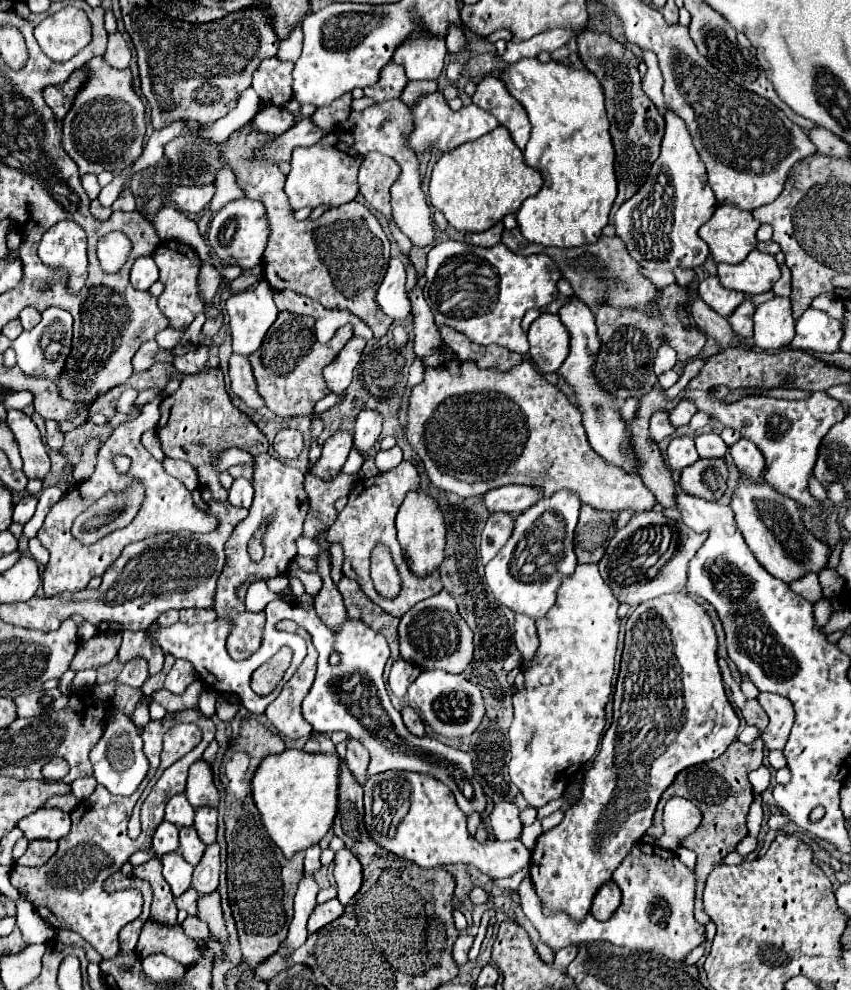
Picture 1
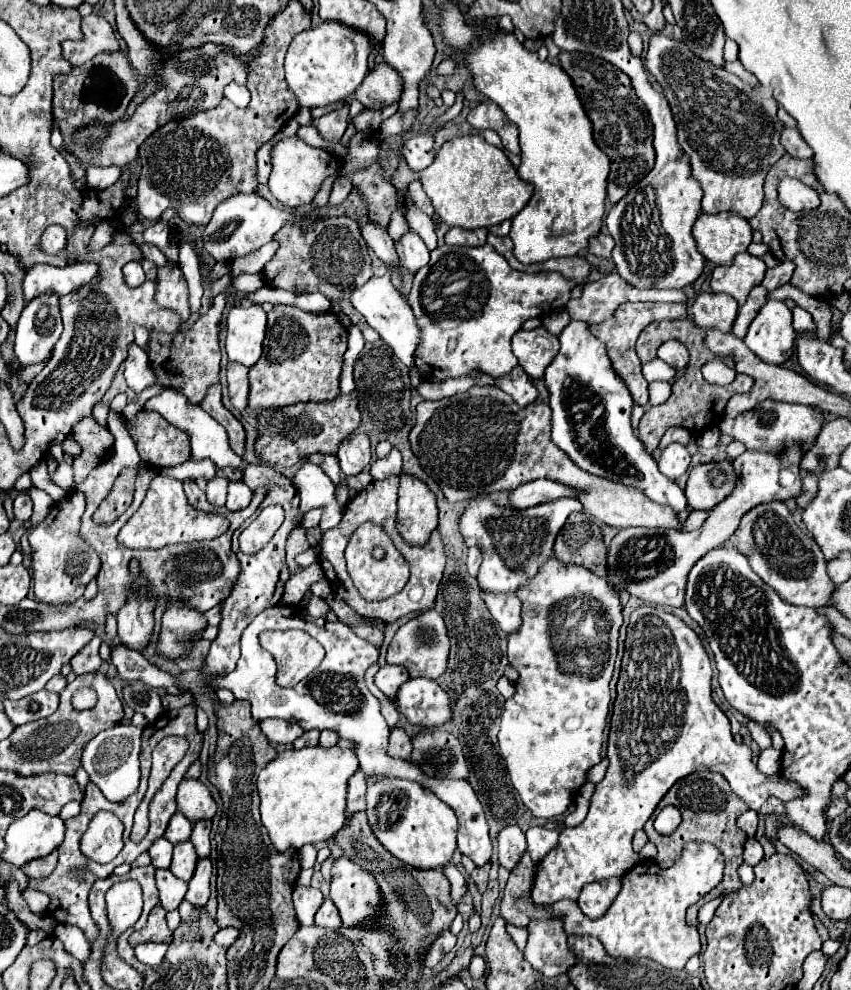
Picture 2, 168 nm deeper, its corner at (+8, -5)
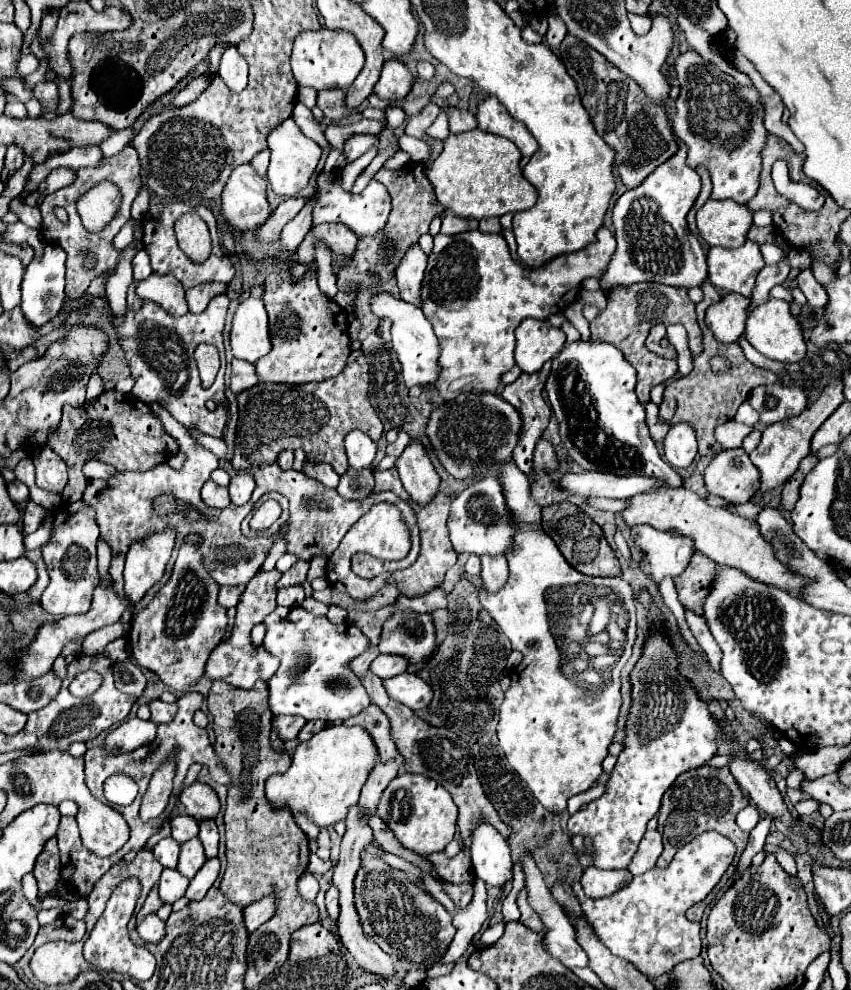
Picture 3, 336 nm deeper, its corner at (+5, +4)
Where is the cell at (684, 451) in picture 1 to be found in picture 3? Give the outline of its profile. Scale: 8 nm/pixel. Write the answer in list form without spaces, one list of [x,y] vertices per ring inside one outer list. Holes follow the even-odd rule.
[[[676,423],[664,437],[664,459],[678,469],[688,467],[698,451],[696,431],[688,423]]]

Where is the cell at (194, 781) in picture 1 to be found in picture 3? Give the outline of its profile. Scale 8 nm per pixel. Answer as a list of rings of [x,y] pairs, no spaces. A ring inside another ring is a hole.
[[[192,783],[182,789],[180,801],[184,805],[186,815],[194,817],[196,821],[206,821],[206,819],[216,819],[220,811],[220,801],[216,791],[206,785],[206,783]]]

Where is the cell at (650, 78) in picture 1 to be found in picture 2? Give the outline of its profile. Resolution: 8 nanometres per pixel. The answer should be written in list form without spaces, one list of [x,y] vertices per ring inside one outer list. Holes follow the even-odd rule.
[[[631,31],[628,37],[628,44],[631,53],[634,56],[640,56],[643,52],[644,46],[640,34],[636,31]]]

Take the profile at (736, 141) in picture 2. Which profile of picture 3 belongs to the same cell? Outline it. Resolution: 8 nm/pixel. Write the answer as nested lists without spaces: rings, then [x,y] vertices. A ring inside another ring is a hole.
[[[688,51],[678,57],[676,65],[676,79],[680,81],[680,95],[676,99],[676,115],[672,119],[674,133],[682,143],[688,147],[688,157],[686,165],[688,167],[698,167],[704,165],[710,171],[712,177],[712,199],[734,199],[738,203],[748,203],[756,191],[758,191],[758,175],[760,175],[760,151],[766,145],[766,135],[768,131],[764,129],[762,117],[764,117],[764,107],[762,107],[762,97],[758,95],[756,87],[744,87],[738,85],[730,75],[722,73],[708,61],[704,61],[698,53]]]

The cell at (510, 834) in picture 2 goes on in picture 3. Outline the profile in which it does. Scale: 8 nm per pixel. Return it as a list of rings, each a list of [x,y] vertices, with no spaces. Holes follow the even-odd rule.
[[[522,855],[520,861],[524,863],[524,873],[526,873],[526,889],[528,889],[528,897],[530,897],[530,905],[534,907],[534,911],[540,915],[544,927],[546,927],[546,933],[544,933],[544,943],[546,943],[546,949],[552,957],[556,957],[558,961],[562,961],[568,969],[574,969],[574,967],[588,967],[588,955],[584,953],[584,949],[578,945],[576,941],[576,931],[574,927],[570,925],[566,913],[562,911],[562,907],[554,901],[550,889],[546,887],[544,879],[542,879],[542,873],[538,871],[534,859],[530,859],[530,855]]]

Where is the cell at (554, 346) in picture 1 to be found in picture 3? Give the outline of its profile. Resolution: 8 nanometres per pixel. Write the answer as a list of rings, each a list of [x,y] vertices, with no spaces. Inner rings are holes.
[[[524,319],[516,327],[516,365],[524,373],[536,373],[564,347],[566,335],[548,321]]]

